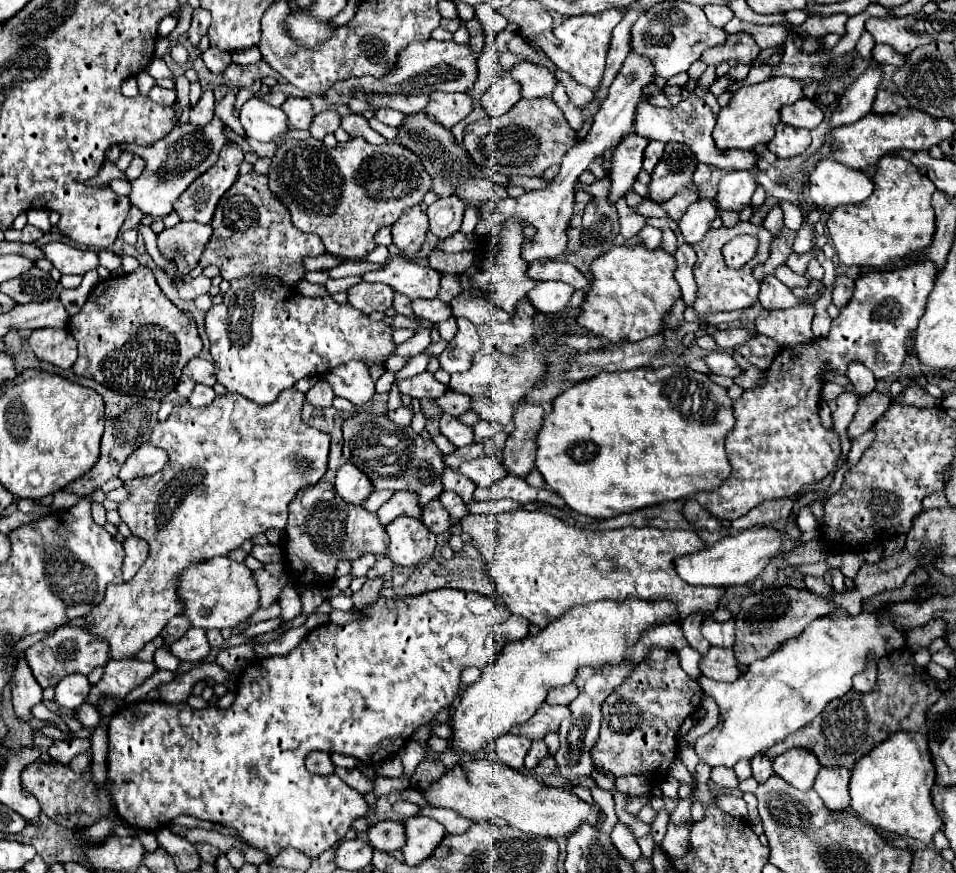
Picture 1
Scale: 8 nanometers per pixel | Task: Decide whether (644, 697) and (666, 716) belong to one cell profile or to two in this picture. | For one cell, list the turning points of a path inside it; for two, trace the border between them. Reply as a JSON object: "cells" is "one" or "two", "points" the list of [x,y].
{"cells":"one","points":[[654,709]]}

